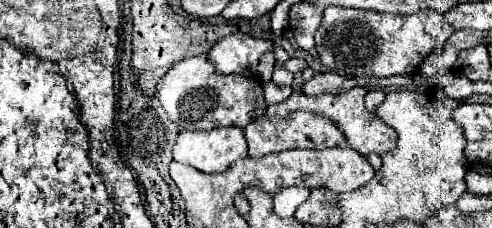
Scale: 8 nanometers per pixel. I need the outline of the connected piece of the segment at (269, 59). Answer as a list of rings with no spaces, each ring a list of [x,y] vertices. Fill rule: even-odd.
[[[273,52],[265,54],[261,59],[261,83],[267,83],[272,80],[272,69],[274,69],[275,57]]]

